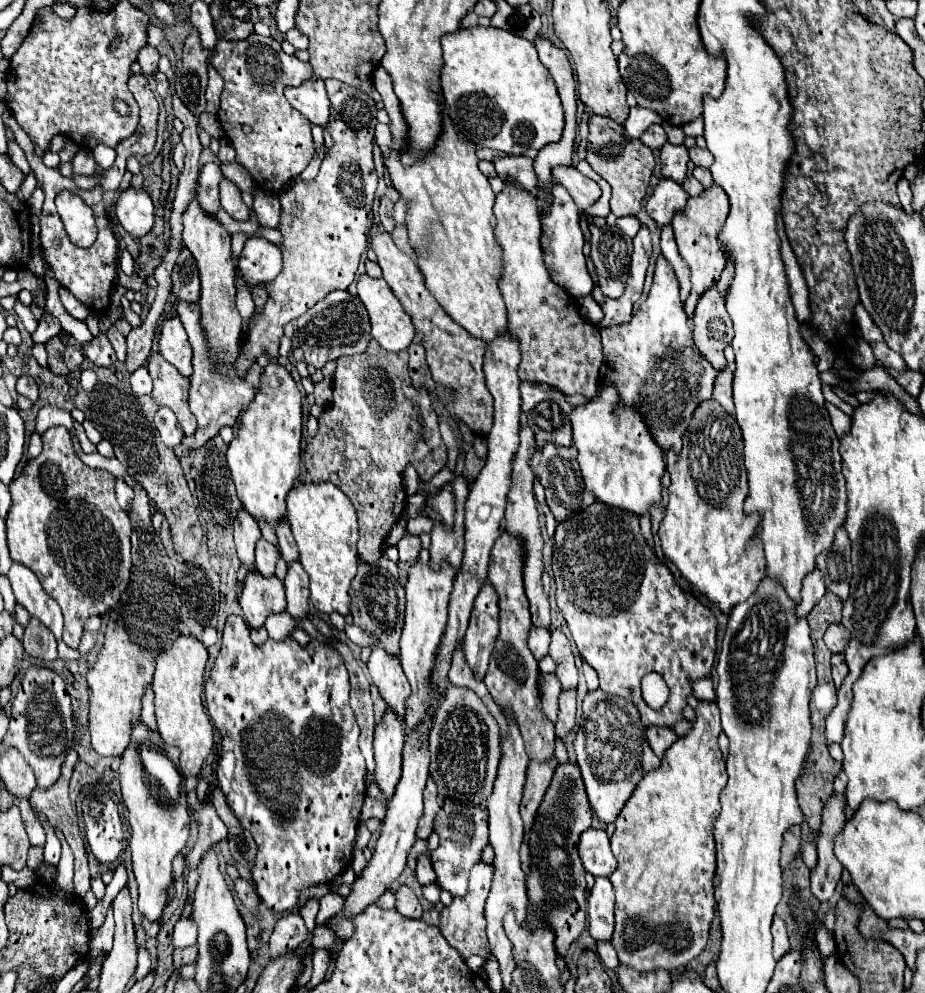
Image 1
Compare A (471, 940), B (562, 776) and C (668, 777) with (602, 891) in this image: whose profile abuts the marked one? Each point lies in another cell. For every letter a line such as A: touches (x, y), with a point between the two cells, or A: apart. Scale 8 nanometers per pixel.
A: apart
B: touches (586, 908)
C: touches (613, 907)

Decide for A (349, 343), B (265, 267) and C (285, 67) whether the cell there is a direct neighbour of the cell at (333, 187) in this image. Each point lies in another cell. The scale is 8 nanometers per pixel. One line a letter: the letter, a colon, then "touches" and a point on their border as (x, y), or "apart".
A: touches (318, 302)
B: touches (281, 264)
C: touches (287, 182)

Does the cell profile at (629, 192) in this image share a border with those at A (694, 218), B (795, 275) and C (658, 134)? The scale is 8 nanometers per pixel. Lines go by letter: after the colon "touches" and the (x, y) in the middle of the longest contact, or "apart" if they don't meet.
A: apart
B: apart
C: touches (645, 144)

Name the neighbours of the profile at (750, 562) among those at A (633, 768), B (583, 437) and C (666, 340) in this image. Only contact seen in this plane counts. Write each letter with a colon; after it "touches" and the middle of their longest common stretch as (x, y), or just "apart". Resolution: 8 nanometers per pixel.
A: apart
B: touches (665, 462)
C: touches (687, 427)

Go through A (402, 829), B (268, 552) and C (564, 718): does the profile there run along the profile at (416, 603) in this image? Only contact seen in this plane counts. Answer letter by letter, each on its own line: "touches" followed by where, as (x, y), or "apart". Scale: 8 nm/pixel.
A: touches (422, 718)
B: apart
C: apart

